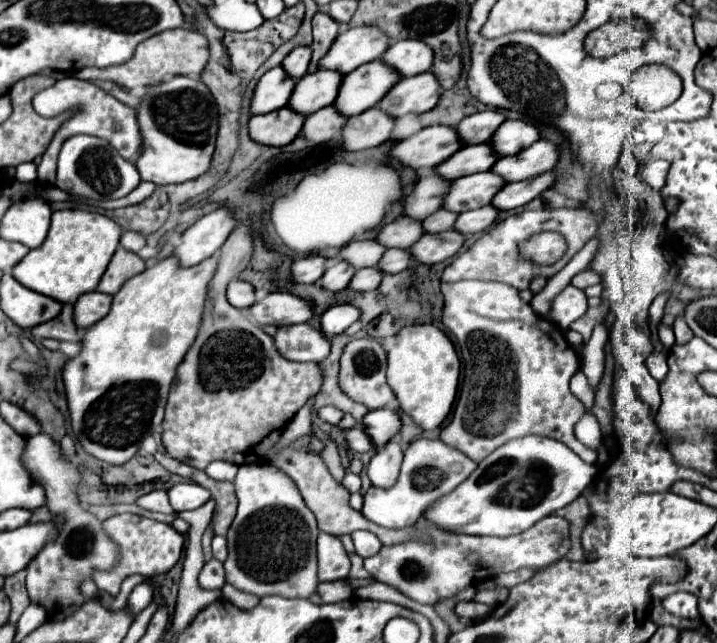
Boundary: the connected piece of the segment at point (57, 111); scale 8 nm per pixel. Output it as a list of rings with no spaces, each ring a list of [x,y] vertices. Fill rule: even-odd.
[[[62,78],[54,86],[38,92],[32,100],[32,106],[40,116],[60,116],[64,112],[72,114],[58,128],[58,132],[54,134],[48,150],[42,156],[42,162],[37,166],[37,180],[42,185],[54,185],[60,148],[62,148],[64,140],[68,140],[74,134],[92,134],[92,136],[104,138],[126,160],[130,160],[140,148],[140,132],[138,132],[138,124],[136,124],[136,110],[122,104],[112,94],[106,94],[94,82],[86,82],[86,80],[78,80],[78,78]]]

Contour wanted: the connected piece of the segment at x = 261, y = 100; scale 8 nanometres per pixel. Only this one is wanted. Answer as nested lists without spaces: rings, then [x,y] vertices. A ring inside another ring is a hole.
[[[280,66],[268,70],[254,88],[250,102],[250,116],[268,114],[276,108],[284,108],[290,100],[290,94],[296,86],[296,80],[290,78]]]

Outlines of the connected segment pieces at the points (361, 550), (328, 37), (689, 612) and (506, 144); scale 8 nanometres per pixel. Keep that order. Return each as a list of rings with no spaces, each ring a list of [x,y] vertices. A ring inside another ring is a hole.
[[[354,532],[352,540],[354,540],[354,546],[356,546],[356,554],[362,556],[362,558],[374,556],[382,548],[382,542],[372,532]]]
[[[320,10],[314,14],[312,18],[312,28],[314,28],[314,42],[312,42],[312,62],[310,62],[310,70],[308,72],[316,72],[318,66],[316,62],[328,52],[328,48],[332,46],[334,38],[338,36],[338,28],[340,24],[336,24],[336,20],[332,20],[332,16],[326,14],[326,10]]]
[[[676,592],[670,594],[668,598],[662,600],[662,608],[678,618],[688,618],[688,620],[696,620],[700,618],[698,614],[698,606],[696,606],[696,596],[688,594],[688,592]]]
[[[506,120],[496,130],[496,136],[490,140],[490,144],[496,144],[496,152],[500,152],[500,156],[504,158],[522,152],[538,138],[540,138],[540,130],[536,126],[526,124],[522,120]]]

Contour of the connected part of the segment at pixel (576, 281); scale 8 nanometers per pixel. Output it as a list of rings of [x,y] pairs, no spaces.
[[[584,270],[572,278],[572,286],[580,288],[580,290],[586,290],[588,286],[594,286],[594,284],[600,284],[600,276],[590,270]]]

